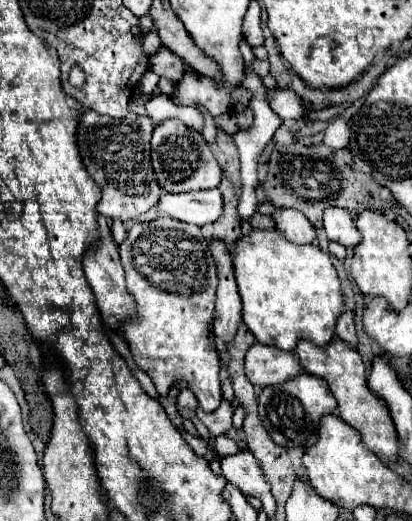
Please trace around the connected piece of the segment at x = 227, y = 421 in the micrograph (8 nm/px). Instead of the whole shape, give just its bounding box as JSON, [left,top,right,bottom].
[196,399,234,437]

